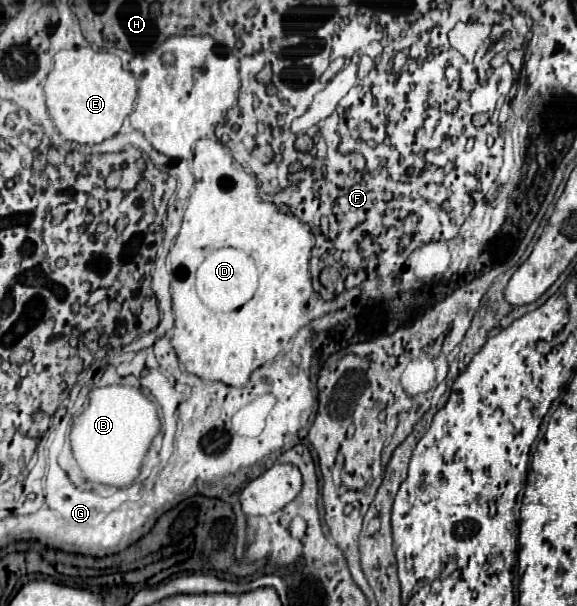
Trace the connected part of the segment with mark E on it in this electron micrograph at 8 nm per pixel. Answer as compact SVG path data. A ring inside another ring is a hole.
M78 46L54 56L54 70L46 78L44 94L50 118L62 138L76 144L100 144L112 138L132 112L136 78L122 68L116 54L100 52L92 46Z

